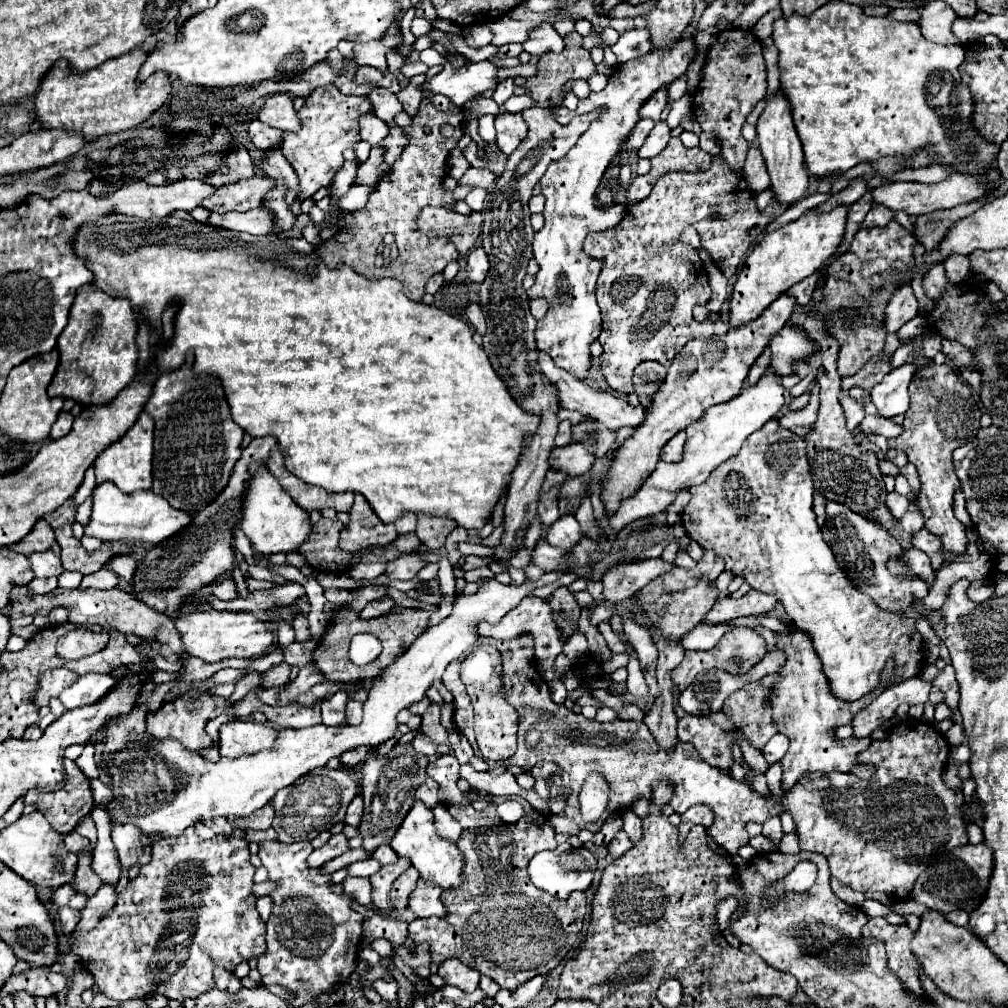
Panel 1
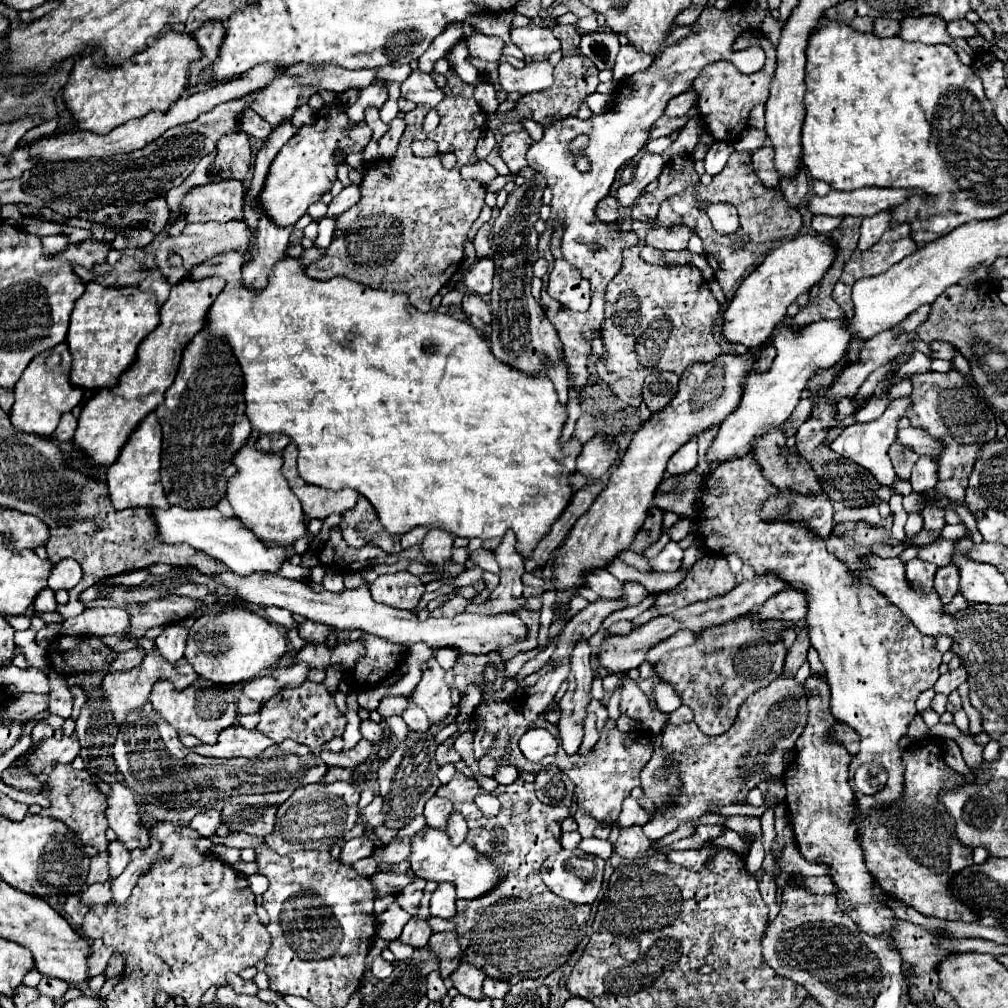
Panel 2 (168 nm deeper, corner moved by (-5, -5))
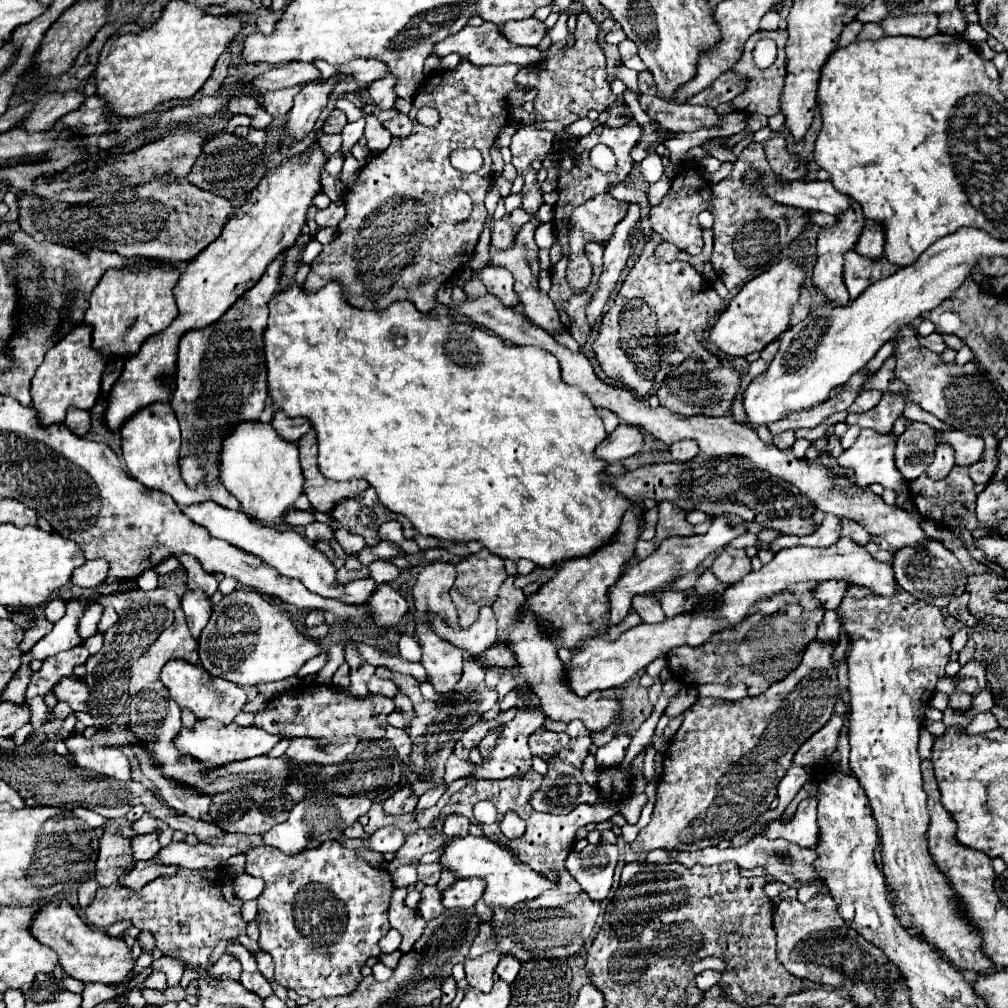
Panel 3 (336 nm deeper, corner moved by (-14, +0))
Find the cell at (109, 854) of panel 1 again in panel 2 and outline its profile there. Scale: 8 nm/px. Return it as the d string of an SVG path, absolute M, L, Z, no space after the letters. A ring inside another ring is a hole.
M113 841L109 845L109 869L111 869L111 877L121 875L123 867L127 867L129 861L131 861L131 851L121 841Z

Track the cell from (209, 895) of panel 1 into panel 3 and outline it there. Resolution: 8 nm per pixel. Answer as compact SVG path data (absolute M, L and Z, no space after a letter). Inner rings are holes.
M178 868L176 874L168 878L156 878L132 892L122 888L120 884L112 884L108 888L98 888L96 898L86 908L86 920L94 928L106 930L116 922L130 920L140 932L150 932L156 940L156 948L162 950L164 956L182 960L186 970L204 968L208 974L216 978L238 980L242 972L242 964L228 952L224 952L216 962L210 962L218 944L232 944L240 934L246 932L246 922L242 918L242 904L234 892L234 876L230 876L224 868L220 870L188 870Z

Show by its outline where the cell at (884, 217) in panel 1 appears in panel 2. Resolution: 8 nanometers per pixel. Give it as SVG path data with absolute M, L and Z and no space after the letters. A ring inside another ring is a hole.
M881 211L879 215L873 217L865 217L861 223L861 237L859 237L859 249L867 251L869 247L873 247L881 235L885 233L885 229L889 227L889 211Z

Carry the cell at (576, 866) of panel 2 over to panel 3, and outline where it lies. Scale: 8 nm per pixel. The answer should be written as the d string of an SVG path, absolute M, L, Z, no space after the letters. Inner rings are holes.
M588 844L582 852L570 852L566 868L592 900L604 900L612 886L612 874L618 862L614 844Z

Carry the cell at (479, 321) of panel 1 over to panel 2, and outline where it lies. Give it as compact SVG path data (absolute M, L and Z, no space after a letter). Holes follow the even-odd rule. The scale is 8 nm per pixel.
M467 295L467 297L463 297L463 311L467 315L477 315L483 323L491 321L489 305L479 295Z

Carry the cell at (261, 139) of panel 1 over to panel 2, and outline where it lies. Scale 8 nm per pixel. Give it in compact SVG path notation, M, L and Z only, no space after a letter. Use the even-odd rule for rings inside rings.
M245 109L245 111L239 115L237 125L239 125L241 131L245 131L247 135L251 135L251 137L255 137L255 139L261 139L261 141L265 141L267 135L273 131L271 125L269 125L267 121L263 121L263 119L261 119L255 111L251 111L251 109Z

